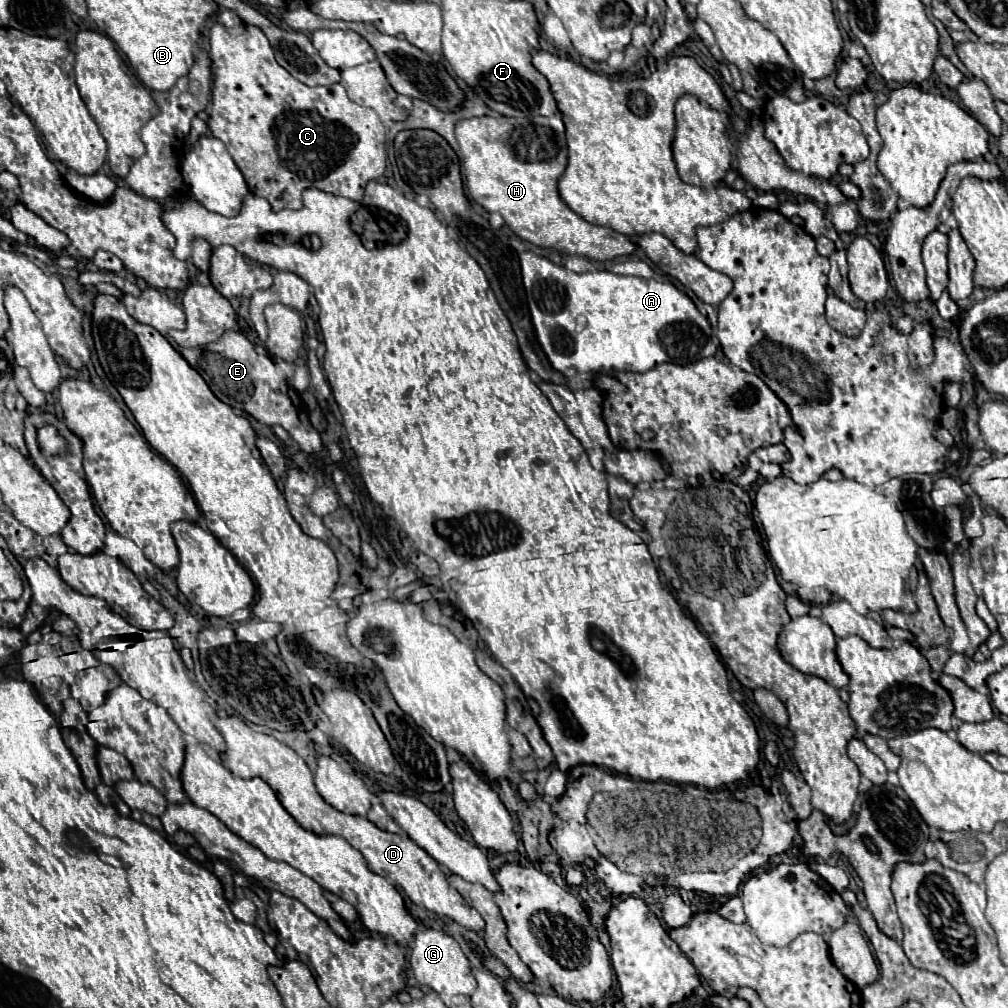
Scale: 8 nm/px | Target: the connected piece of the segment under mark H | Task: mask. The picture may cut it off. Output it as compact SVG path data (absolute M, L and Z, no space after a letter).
M560 114L554 116L524 116L524 118L464 118L456 122L456 140L460 146L460 162L466 174L466 186L470 198L482 206L486 212L498 212L506 226L522 240L532 242L540 248L554 248L558 252L584 256L588 260L614 260L616 256L626 256L636 250L636 244L626 236L614 232L612 228L588 224L584 218L574 214L556 192L556 182L566 166L566 138L564 122Z

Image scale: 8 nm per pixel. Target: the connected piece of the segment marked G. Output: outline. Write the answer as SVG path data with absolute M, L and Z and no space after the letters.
M420 928L414 934L412 940L412 954L410 954L410 968L414 972L414 978L420 982L424 988L432 988L438 992L444 1000L452 998L456 994L466 994L470 996L476 990L476 980L470 974L470 962L468 956L464 954L462 946L442 930L432 930L432 928Z

